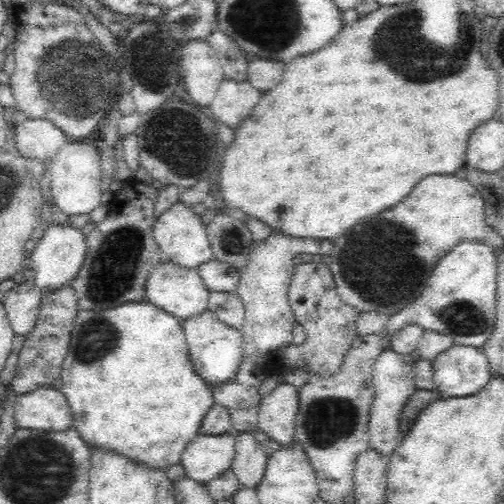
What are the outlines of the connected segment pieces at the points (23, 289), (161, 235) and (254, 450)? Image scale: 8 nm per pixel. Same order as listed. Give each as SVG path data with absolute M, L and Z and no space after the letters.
M29 282L14 285L1 300L9 330L14 337L28 339L33 334L38 323L42 298L42 294Z
M176 204L174 208L162 214L153 230L153 239L162 259L184 269L195 270L198 266L213 260L211 248L206 238L205 225L190 208Z
M251 432L240 433L231 471L236 475L242 489L255 491L262 484L266 462L267 455Z

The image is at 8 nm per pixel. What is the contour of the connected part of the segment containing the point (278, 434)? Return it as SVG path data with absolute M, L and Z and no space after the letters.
M292 382L280 383L262 398L257 428L281 449L292 448L296 438L296 410L297 386Z

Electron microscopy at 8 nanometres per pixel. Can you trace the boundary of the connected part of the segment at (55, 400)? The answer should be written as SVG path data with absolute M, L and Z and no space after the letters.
M43 386L19 395L14 404L17 428L62 432L71 427L65 397L52 386Z

